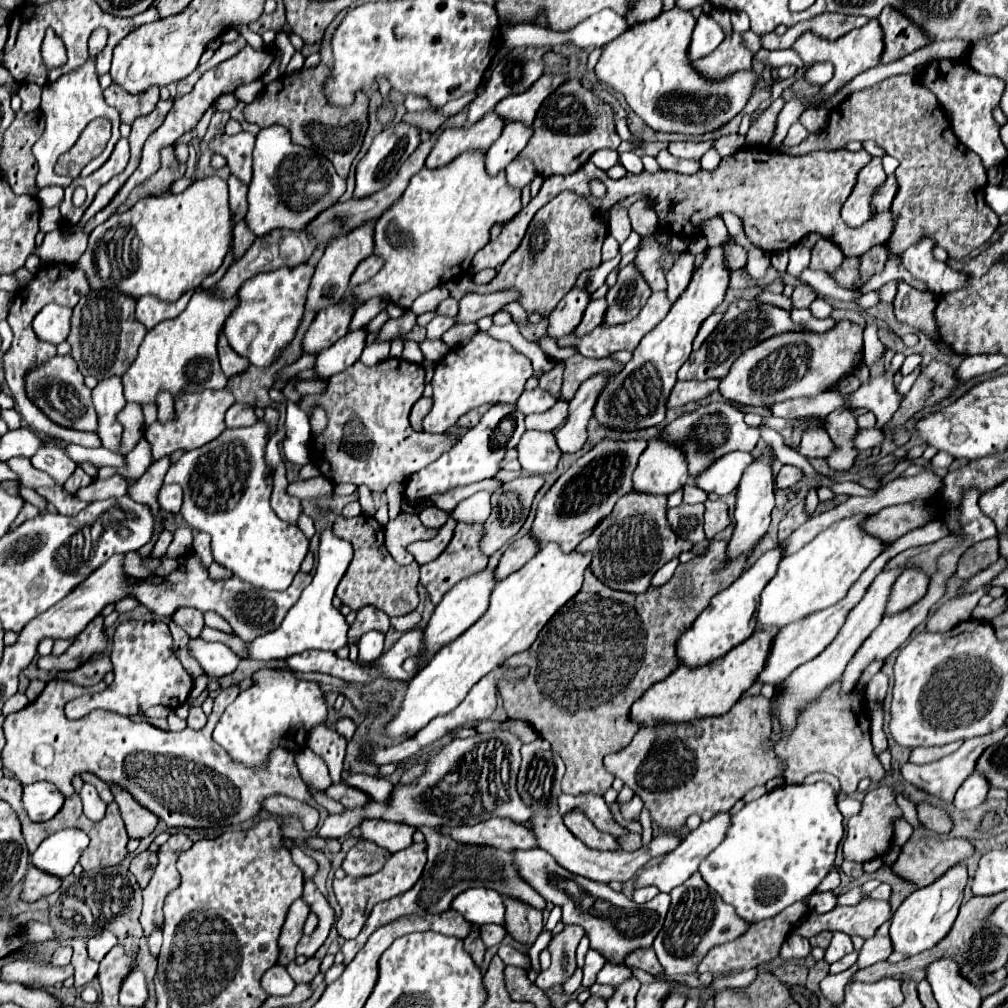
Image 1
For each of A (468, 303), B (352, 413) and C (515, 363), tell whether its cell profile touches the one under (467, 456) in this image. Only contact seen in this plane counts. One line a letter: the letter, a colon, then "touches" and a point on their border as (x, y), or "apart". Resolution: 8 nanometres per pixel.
A: apart
B: touches (431, 463)
C: touches (503, 402)

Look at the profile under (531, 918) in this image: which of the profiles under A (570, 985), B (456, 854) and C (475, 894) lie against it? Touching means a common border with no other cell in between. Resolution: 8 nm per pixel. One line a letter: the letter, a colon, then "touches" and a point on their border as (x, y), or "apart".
A: apart
B: touches (523, 903)
C: touches (505, 911)

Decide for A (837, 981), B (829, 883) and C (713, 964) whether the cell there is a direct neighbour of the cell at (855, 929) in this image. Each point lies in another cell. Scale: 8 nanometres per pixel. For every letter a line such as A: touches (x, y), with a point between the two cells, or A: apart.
A: apart
B: apart
C: touches (801, 919)

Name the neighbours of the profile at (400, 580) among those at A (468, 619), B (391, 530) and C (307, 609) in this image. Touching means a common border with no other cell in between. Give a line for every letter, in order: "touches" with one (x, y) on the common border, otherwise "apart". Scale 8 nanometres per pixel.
A: apart
B: touches (389, 553)
C: touches (350, 560)

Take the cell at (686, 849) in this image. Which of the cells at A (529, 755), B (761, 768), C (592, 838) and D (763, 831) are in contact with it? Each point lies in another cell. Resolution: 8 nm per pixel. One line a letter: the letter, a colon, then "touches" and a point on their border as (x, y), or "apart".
A: touches (672, 850)
B: touches (714, 816)
C: apart
D: touches (717, 845)

